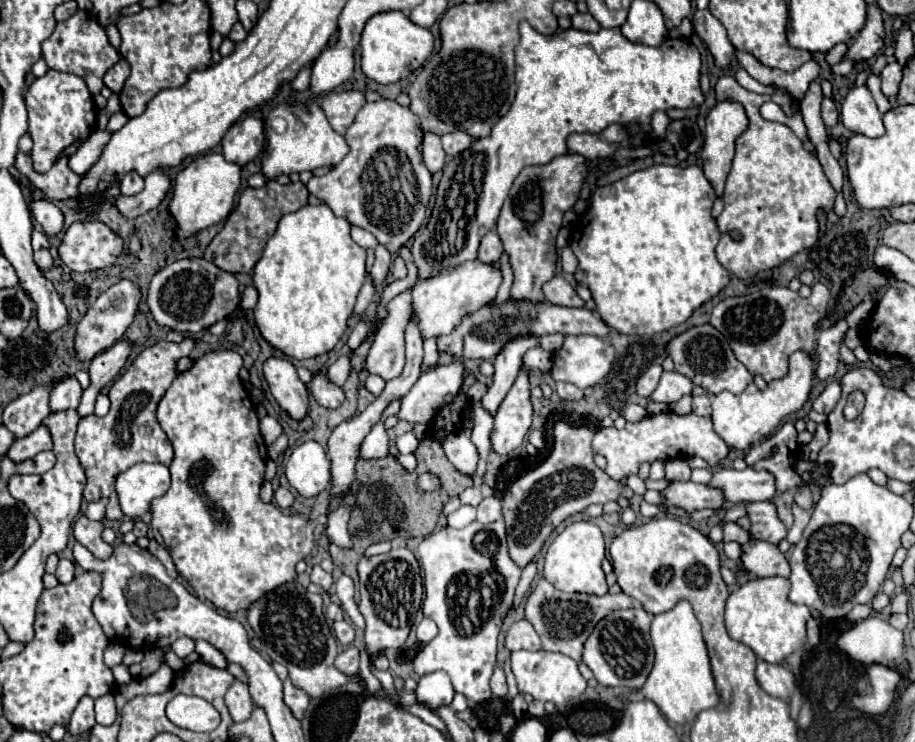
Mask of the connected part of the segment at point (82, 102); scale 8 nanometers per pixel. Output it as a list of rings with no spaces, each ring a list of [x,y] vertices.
[[[48,70],[42,78],[36,78],[28,92],[26,92],[26,106],[28,106],[28,122],[30,122],[30,138],[34,142],[30,150],[32,166],[36,172],[48,172],[58,154],[72,146],[74,142],[86,140],[96,130],[98,108],[94,104],[92,94],[88,92],[86,82],[80,76]]]

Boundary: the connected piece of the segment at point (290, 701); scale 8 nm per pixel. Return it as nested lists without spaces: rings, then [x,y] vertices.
[[[290,678],[284,680],[284,702],[288,704],[288,708],[292,710],[292,714],[296,718],[302,718],[302,712],[306,710],[308,702],[310,702],[310,696],[302,690],[302,688],[296,688]]]

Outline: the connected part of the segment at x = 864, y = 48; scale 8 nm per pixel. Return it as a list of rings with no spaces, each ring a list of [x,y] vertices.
[[[876,2],[874,4],[868,4],[868,20],[866,20],[866,26],[852,40],[852,44],[850,44],[844,60],[840,64],[832,66],[832,73],[846,76],[852,70],[854,62],[874,58],[884,48],[884,36],[886,36],[886,32],[884,32],[882,10],[880,10],[880,6]]]

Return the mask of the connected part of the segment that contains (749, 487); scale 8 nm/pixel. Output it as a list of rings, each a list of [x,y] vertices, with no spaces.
[[[718,470],[708,486],[722,488],[726,502],[764,502],[776,494],[776,478],[766,470]]]

